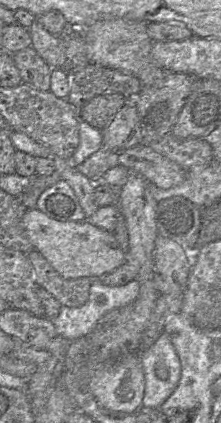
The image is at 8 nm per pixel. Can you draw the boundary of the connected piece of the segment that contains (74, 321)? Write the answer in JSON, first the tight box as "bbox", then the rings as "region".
{"bbox":[52,279,140,341],"region":[[[94,279],[90,284],[88,300],[80,307],[62,306],[58,316],[52,320],[56,332],[69,341],[77,340],[91,333],[98,321],[108,312],[131,304],[138,297],[140,284],[133,280],[123,286],[107,286],[100,279]]]}

